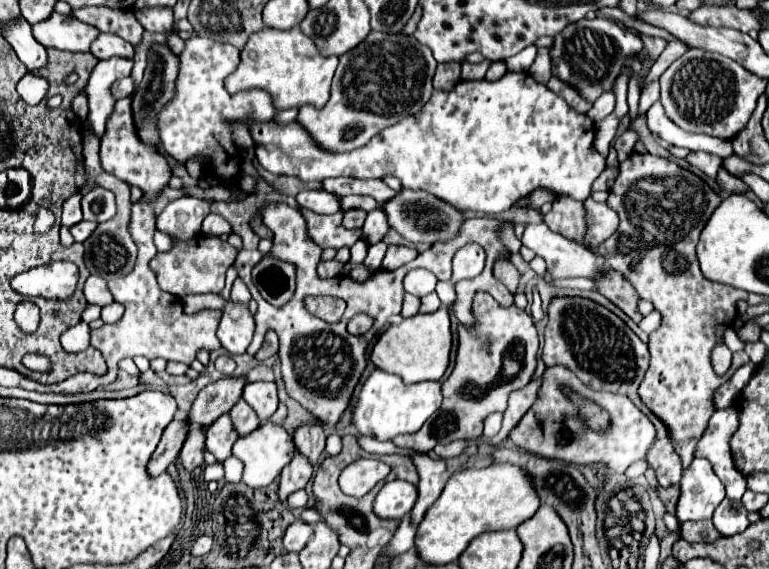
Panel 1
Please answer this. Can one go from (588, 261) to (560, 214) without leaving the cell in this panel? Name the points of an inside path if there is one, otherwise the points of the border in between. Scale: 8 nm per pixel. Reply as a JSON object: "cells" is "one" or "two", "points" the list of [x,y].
{"cells":"two","points":[[544,222],[551,228],[551,231],[559,233],[559,235],[563,235],[563,237],[566,237],[567,239],[574,240],[576,242],[584,244]]}

